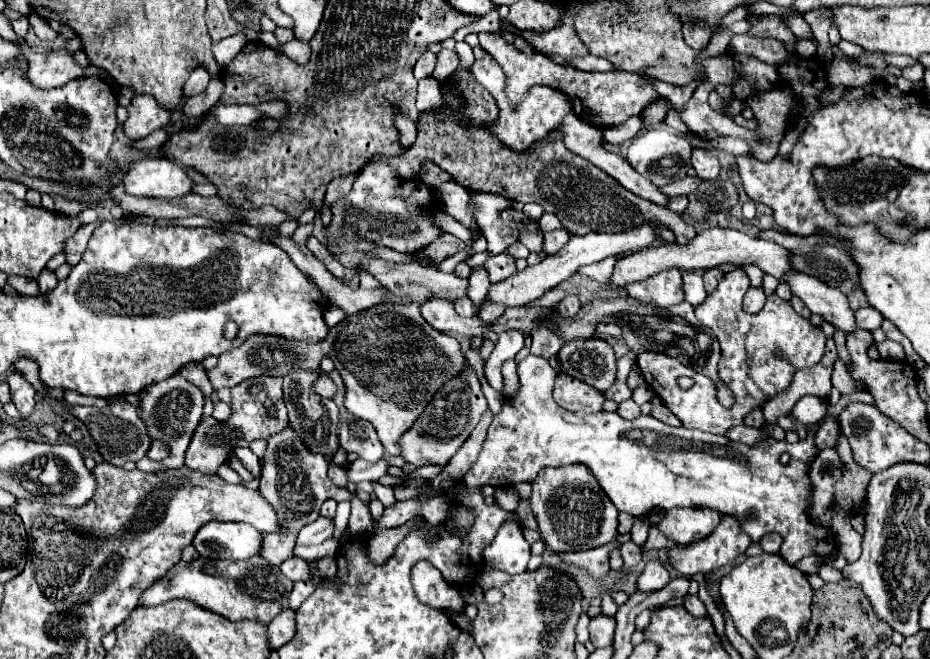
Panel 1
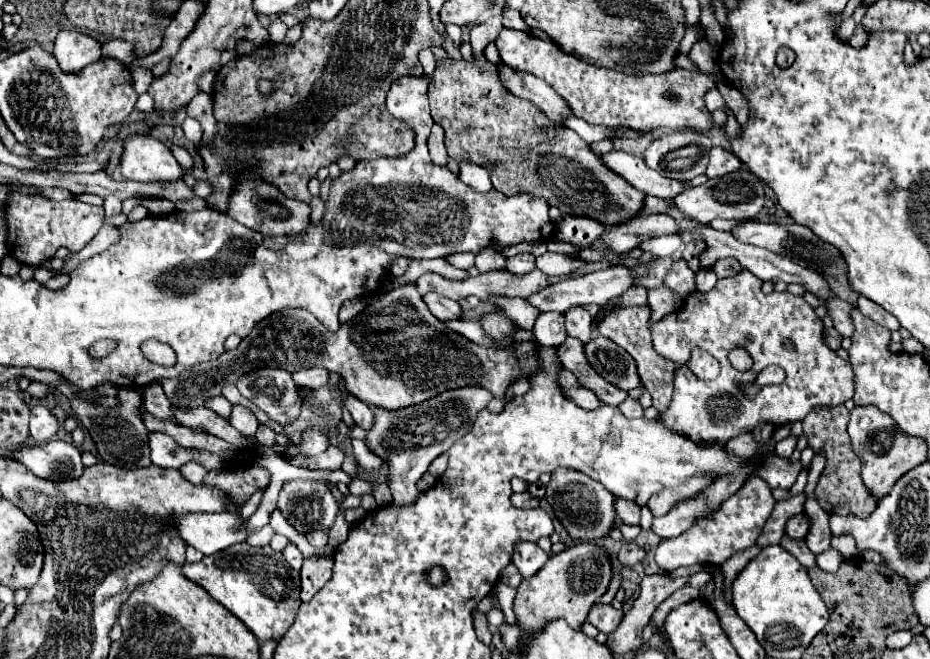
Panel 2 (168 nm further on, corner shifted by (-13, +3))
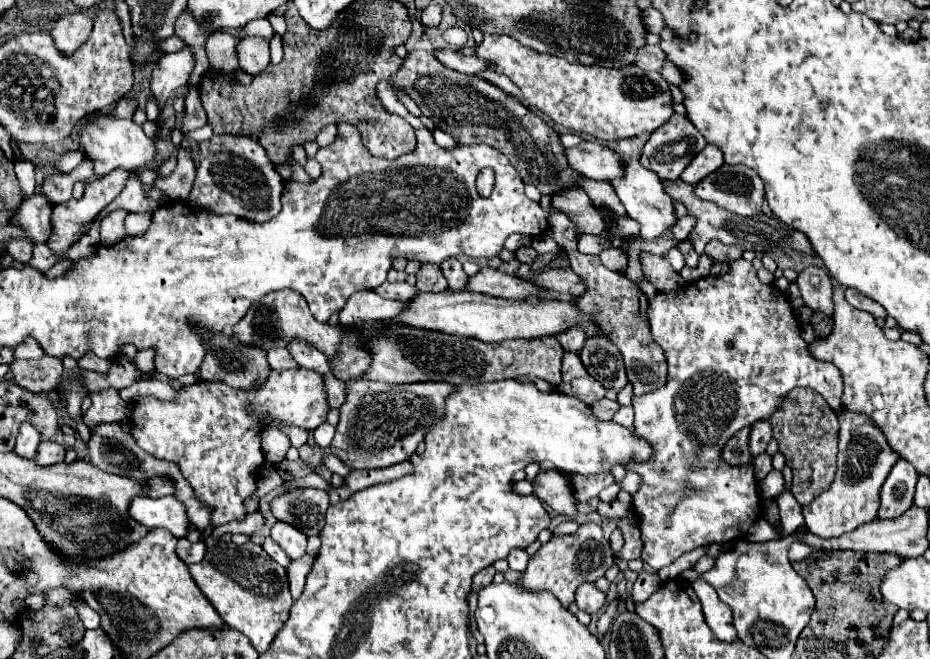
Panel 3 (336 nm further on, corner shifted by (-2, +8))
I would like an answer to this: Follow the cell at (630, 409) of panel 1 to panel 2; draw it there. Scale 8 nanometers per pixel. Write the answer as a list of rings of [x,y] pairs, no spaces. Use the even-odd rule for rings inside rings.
[[[627,397],[621,405],[619,405],[619,409],[621,409],[621,413],[625,415],[625,417],[629,417],[629,419],[637,419],[637,417],[643,417],[643,407],[641,407],[641,403],[639,401],[635,401],[635,399],[631,399],[631,397]]]

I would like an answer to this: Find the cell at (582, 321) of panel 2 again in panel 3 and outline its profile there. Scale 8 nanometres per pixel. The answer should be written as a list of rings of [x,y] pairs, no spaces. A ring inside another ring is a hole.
[[[572,328],[572,332],[562,332],[562,334],[558,336],[558,342],[562,344],[564,350],[574,352],[574,354],[580,354],[580,352],[582,352],[582,346],[584,346],[584,342],[586,342],[586,336],[584,336],[584,332],[576,332],[576,330]]]

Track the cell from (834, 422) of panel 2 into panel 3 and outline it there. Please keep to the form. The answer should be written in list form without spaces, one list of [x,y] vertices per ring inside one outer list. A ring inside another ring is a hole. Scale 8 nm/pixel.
[[[794,388],[774,410],[770,424],[774,440],[778,442],[778,450],[784,454],[786,466],[790,466],[794,474],[790,492],[802,506],[808,506],[810,500],[814,500],[820,492],[824,492],[824,488],[832,484],[832,476],[836,474],[838,418],[822,396],[816,396],[816,392],[810,388]]]

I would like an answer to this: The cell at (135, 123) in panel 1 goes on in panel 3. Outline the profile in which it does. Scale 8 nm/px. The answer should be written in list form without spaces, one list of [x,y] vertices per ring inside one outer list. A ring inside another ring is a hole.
[[[190,46],[182,48],[176,54],[160,56],[160,62],[152,72],[152,84],[150,84],[158,106],[164,106],[166,100],[180,86],[188,84],[192,68],[194,68],[194,52]]]

